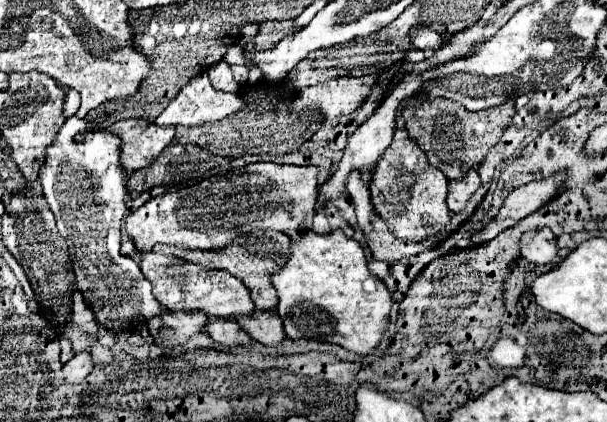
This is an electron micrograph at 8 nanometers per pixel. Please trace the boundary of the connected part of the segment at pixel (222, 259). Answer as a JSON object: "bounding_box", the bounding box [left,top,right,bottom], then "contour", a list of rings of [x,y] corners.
{"bounding_box":[165,229,291,309],"contour":[[[267,229],[267,231],[245,233],[241,237],[235,237],[233,241],[229,241],[229,245],[225,245],[225,249],[205,251],[205,249],[177,249],[171,245],[165,245],[165,253],[181,257],[189,263],[209,267],[209,269],[225,269],[225,271],[233,273],[235,277],[241,277],[241,281],[247,285],[257,309],[275,309],[277,307],[277,293],[271,285],[271,273],[279,271],[281,265],[285,263],[285,259],[289,257],[289,241],[291,239],[285,233]]]}

